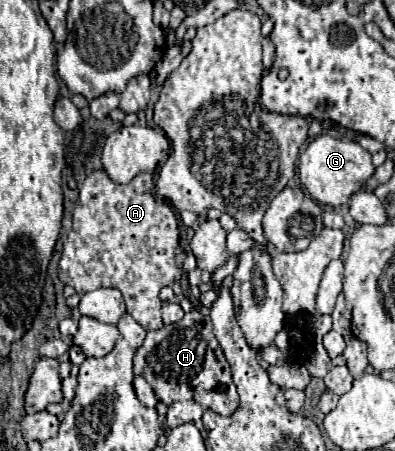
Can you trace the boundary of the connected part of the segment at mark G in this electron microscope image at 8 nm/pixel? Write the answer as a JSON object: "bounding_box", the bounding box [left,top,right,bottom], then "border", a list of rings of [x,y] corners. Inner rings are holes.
{"bounding_box":[298,134,374,206],"border":[[[328,134],[316,136],[298,158],[298,176],[302,186],[320,204],[342,206],[348,202],[350,194],[362,190],[374,172],[372,156],[356,140],[332,138]]]}

